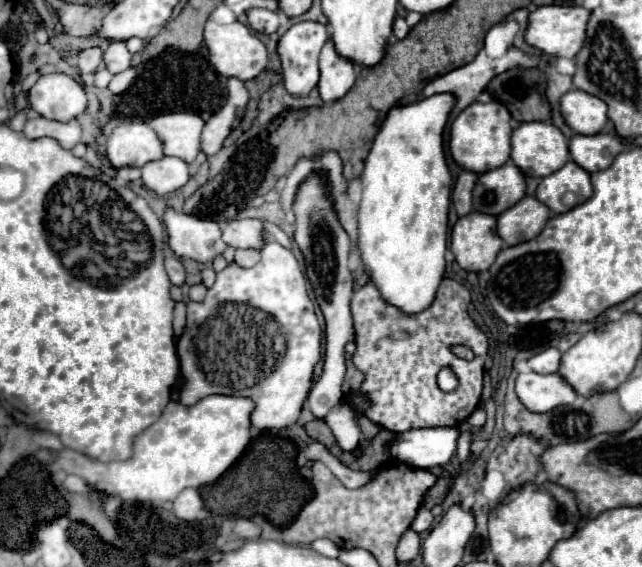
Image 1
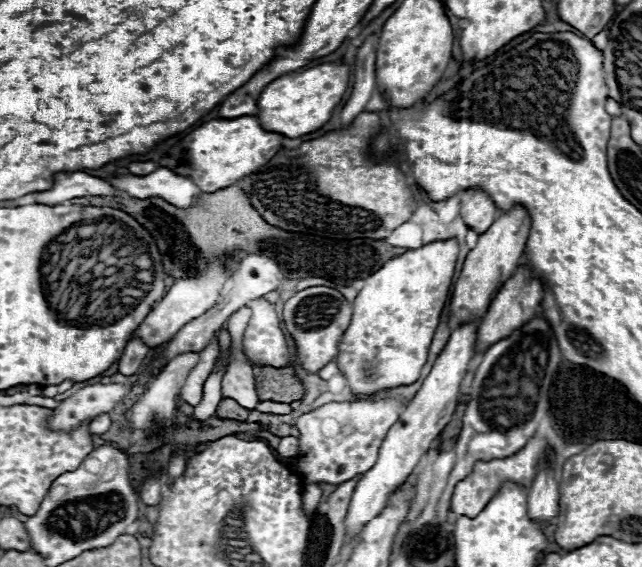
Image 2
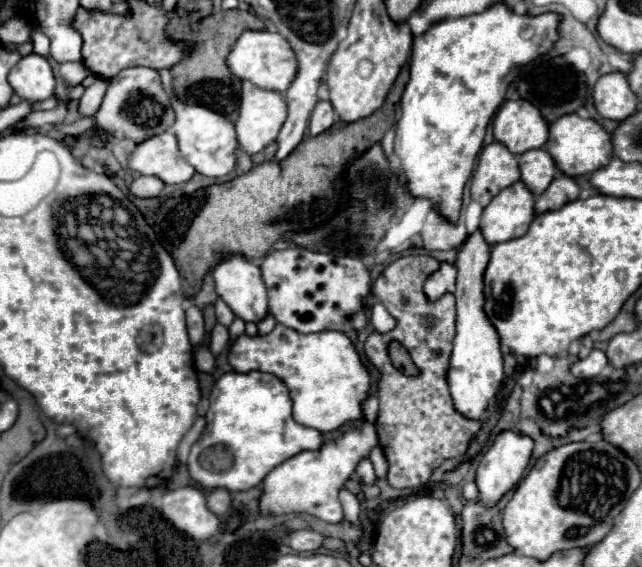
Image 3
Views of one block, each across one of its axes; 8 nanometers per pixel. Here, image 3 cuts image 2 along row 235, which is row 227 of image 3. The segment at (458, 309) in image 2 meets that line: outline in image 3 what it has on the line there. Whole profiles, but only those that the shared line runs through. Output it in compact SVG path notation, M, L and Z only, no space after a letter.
M522 182L504 188L482 214L482 234L486 242L498 244L520 238L528 232L534 220L534 194Z

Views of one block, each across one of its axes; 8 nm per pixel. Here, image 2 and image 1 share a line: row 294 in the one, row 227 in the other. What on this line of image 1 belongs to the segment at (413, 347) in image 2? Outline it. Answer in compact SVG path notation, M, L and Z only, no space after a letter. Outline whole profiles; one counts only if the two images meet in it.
M434 94L414 104L392 108L384 120L372 150L366 158L362 172L362 200L358 210L358 240L356 248L360 252L364 272L370 276L382 300L396 306L404 314L424 312L436 296L438 284L446 270L446 234L448 234L448 208L450 208L450 188L452 178L444 158L442 130L446 126L446 116L454 106L454 96Z

